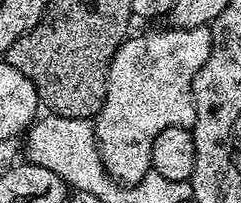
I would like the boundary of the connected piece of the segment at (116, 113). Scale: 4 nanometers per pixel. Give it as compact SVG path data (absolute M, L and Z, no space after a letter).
M196 26L195 28L168 28L162 34L137 34L126 37L121 43L121 47L115 52L115 56L111 60L111 68L107 76L107 92L105 99L101 105L101 110L97 113L93 122L93 131L97 137L97 151L101 154L101 159L105 165L105 171L114 178L118 184L122 186L136 186L138 182L143 180L145 174L151 170L151 144L155 144L155 136L159 136L159 132L163 132L163 128L175 128L176 126L192 127L195 124L195 104L193 103L193 81L199 72L199 68L203 68L203 64L207 64L207 56L211 56L211 44L213 43L213 31L209 26Z

